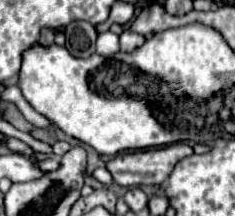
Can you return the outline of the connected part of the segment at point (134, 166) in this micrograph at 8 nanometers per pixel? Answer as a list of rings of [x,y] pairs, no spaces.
[[[176,142],[170,146],[118,154],[106,162],[106,168],[120,186],[158,186],[170,178],[174,166],[186,156],[192,156],[192,146]]]

